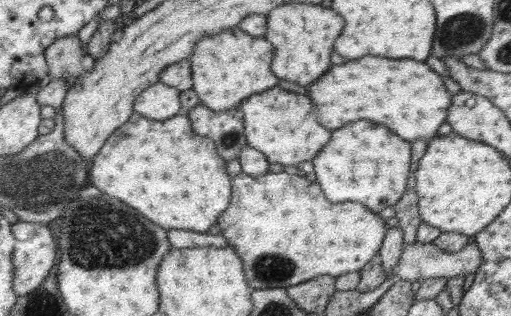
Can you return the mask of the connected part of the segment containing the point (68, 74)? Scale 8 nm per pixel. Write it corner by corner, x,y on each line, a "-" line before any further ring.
77,35
54,39
45,48
44,56
52,81
65,81
67,87
71,87
89,68
90,62

